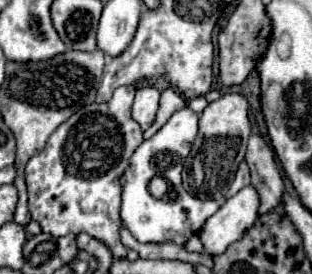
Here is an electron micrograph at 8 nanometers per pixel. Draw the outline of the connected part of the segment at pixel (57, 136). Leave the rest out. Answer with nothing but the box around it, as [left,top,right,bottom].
[25,87,143,257]

